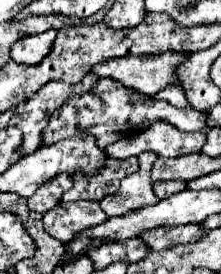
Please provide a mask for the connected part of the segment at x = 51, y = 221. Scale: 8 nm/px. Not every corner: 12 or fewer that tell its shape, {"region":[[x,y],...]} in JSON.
{"region":[[60,202],[44,214],[44,230],[68,242],[108,216],[98,202]]}

